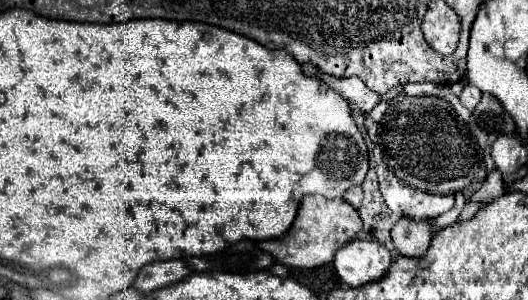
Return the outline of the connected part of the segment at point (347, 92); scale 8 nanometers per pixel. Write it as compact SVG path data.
M308 63L304 65L304 73L318 77L318 79L324 81L328 87L332 87L334 91L338 91L344 99L356 103L364 113L370 113L370 111L382 101L382 97L380 97L378 93L370 91L370 89L362 83L362 79L358 79L358 77L334 79L334 77L330 77L330 75L322 73L318 67L312 67L312 65L308 65Z

